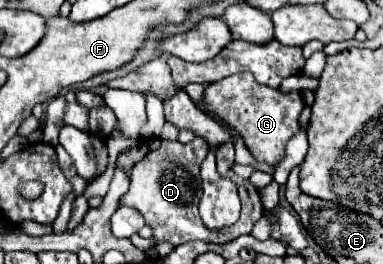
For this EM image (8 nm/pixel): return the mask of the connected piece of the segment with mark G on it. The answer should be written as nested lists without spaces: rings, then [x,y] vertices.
[[[243,72],[209,84],[205,88],[205,108],[241,132],[257,162],[277,166],[283,158],[287,142],[299,132],[299,114],[305,104],[299,92],[281,94],[269,86],[257,86],[255,78],[249,72]]]

